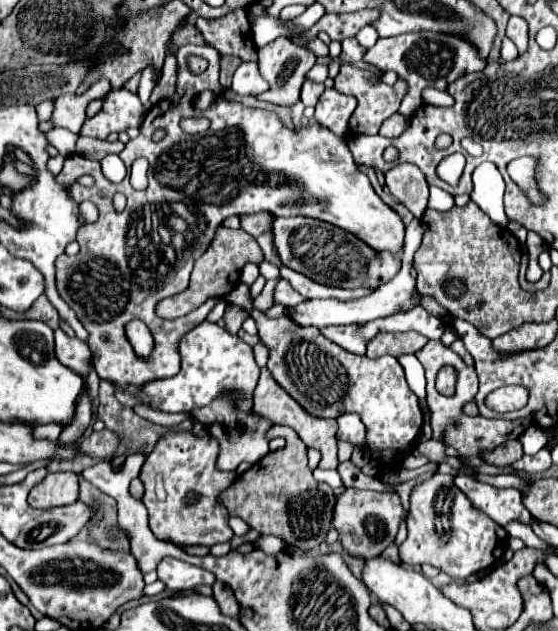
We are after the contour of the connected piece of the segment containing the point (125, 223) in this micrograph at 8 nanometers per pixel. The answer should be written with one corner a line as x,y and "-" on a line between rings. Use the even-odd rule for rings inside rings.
189,43
177,49
175,97
153,105
139,127
139,135
121,151
127,173
131,171
131,161
139,157
149,159
151,183
145,191
133,189
129,175
119,185
107,181
101,173
101,165
81,155
69,155
63,171
57,175
59,183
71,187
73,199
87,199
99,207
99,221
83,225
77,233
81,251
75,257
57,257
57,289
89,333
87,343
97,375
121,389
127,385
141,387
149,379
171,377
179,371
181,357
177,347
181,337
203,323
221,299
207,299
195,311
173,319
171,331
165,331
169,323
155,315
155,305
189,287
191,265
195,263
195,259
191,259
195,239
201,257
227,217
261,211
275,217
303,215
333,223
365,239
375,251
393,251
399,255
403,245
405,225
401,217
373,191
369,177
355,165
347,141
319,123
287,129
281,119
267,109
229,101
219,83
219,59
219,51
211,45
-
191,53
209,61
205,73
187,73
185,57
-
203,91
217,95
205,111
195,107
195,99
-
185,115
207,117
211,127
205,133
189,135
179,127
179,119
-
155,129
167,129
167,137
161,143
151,141
-
85,173
95,179
93,187
75,183
75,179
-
115,193
125,193
127,197
127,209
121,213
113,207
-
183,233
185,249
175,249
175,237
179,235
183,241
-
133,319
143,321
155,337
155,349
149,359
139,359
127,341
125,325

